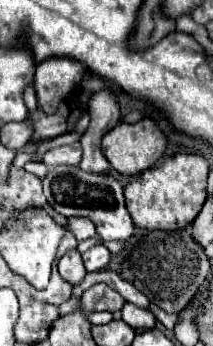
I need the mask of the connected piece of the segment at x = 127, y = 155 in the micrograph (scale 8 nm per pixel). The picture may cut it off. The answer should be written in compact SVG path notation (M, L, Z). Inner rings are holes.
M142 119L138 123L120 123L116 125L112 131L108 131L102 137L102 151L108 157L108 163L126 177L134 177L140 175L142 171L150 169L164 153L166 149L166 137L162 135L162 131L156 127L154 121L150 119Z

